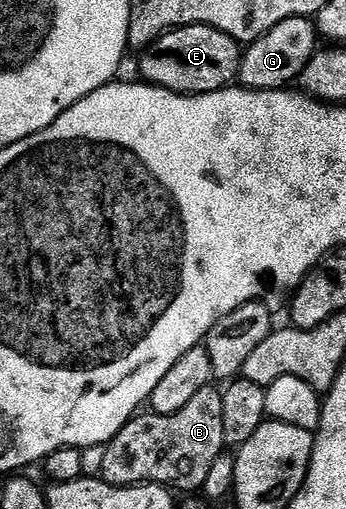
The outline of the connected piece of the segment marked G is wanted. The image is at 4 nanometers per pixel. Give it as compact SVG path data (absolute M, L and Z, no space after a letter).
M289 18L245 47L237 81L248 90L280 90L297 83L319 49L318 27L310 18Z

